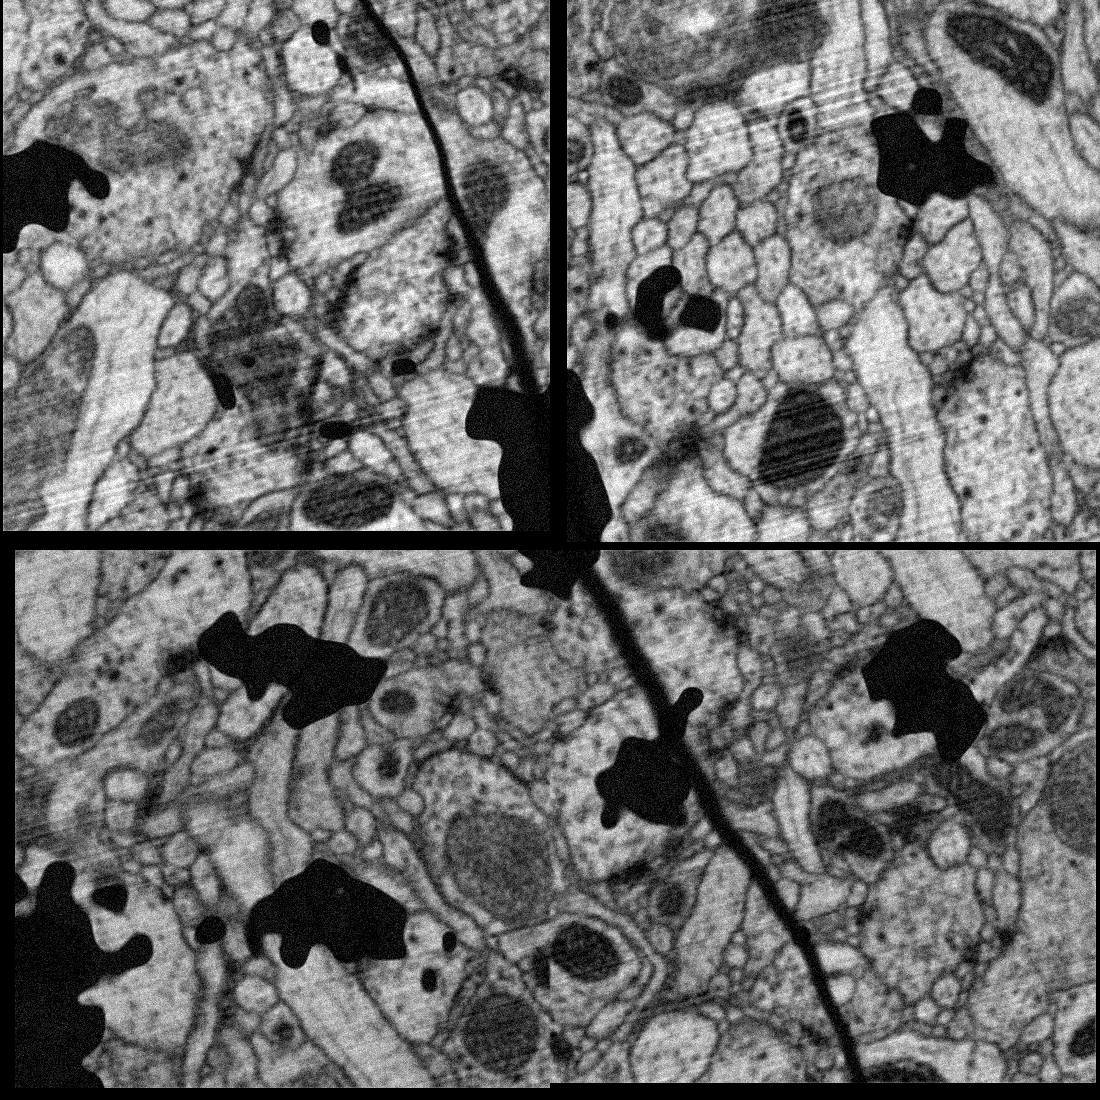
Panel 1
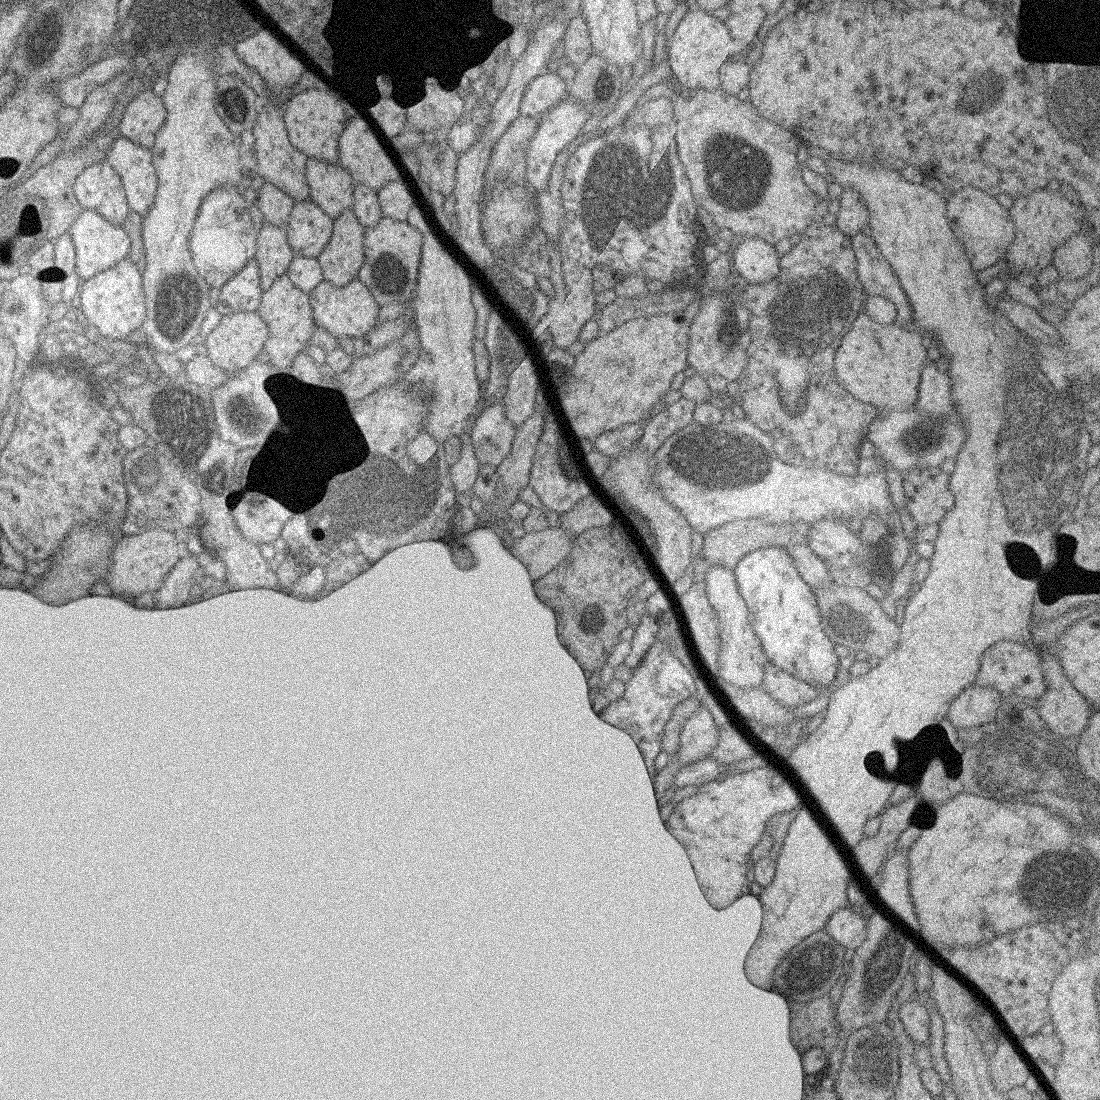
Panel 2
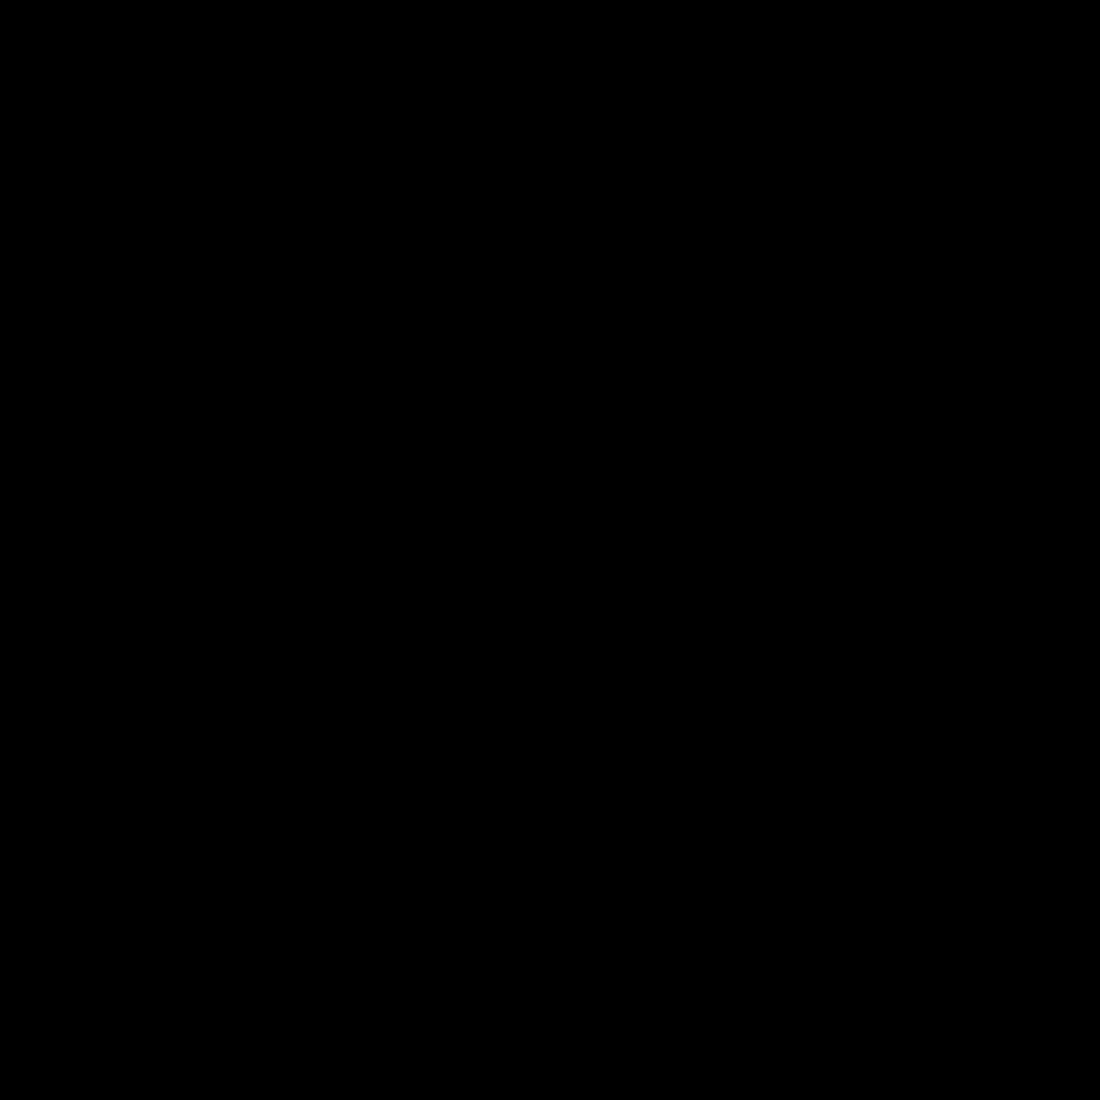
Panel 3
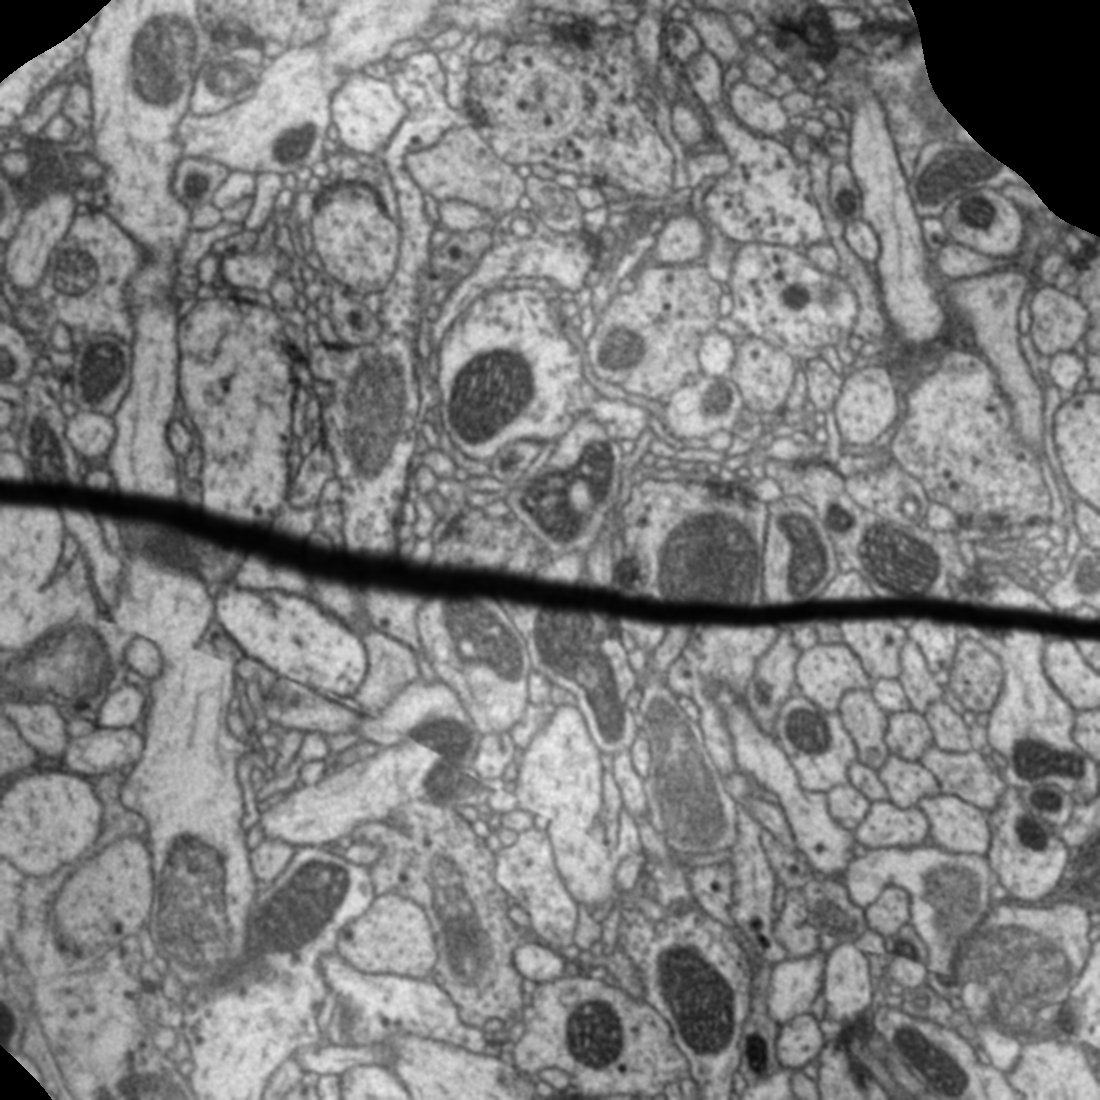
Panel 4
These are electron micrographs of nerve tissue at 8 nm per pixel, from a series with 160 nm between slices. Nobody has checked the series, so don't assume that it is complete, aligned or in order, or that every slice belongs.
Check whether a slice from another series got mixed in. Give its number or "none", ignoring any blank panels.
none

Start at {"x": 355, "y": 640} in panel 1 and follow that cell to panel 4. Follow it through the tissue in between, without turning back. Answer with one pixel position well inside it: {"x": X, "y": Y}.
{"x": 472, "y": 642}

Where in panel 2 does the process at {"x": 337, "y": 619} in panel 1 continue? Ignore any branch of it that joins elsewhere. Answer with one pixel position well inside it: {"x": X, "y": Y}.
{"x": 742, "y": 662}

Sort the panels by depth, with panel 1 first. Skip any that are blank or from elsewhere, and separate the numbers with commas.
1, 2, 4

